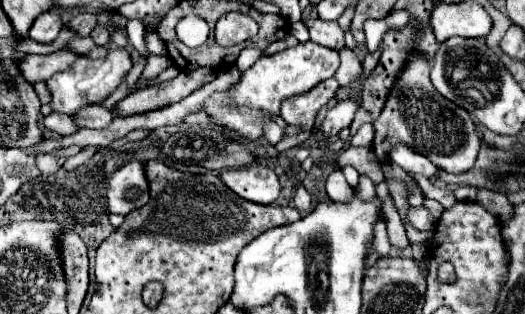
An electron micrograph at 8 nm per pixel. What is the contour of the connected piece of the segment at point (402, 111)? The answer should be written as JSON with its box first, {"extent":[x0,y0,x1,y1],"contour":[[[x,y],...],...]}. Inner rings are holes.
{"extent":[374,57,480,173],"contour":[[[414,57],[400,79],[396,81],[386,107],[382,115],[374,121],[376,137],[374,137],[374,153],[378,159],[390,157],[390,149],[396,143],[404,143],[418,153],[424,153],[424,157],[432,159],[434,165],[440,165],[440,169],[448,173],[462,173],[468,171],[478,155],[480,149],[480,137],[476,133],[476,125],[472,117],[454,105],[452,101],[444,99],[434,85],[430,83],[430,69],[432,63],[426,57]]]}

